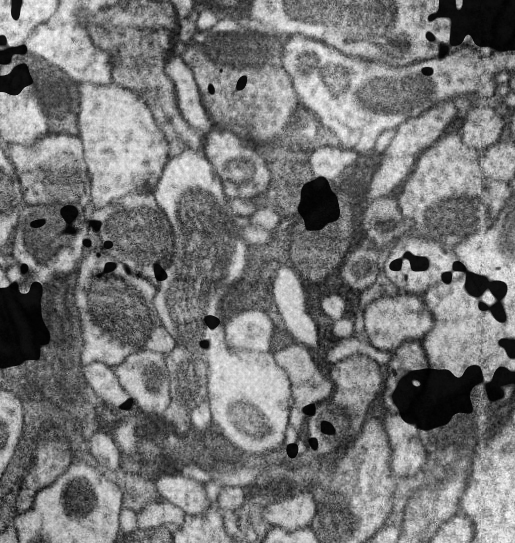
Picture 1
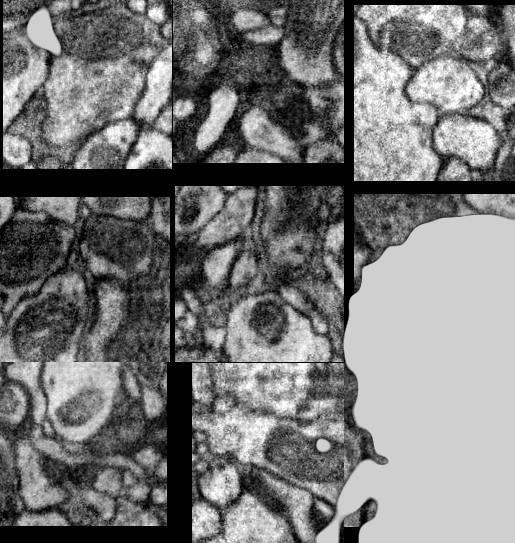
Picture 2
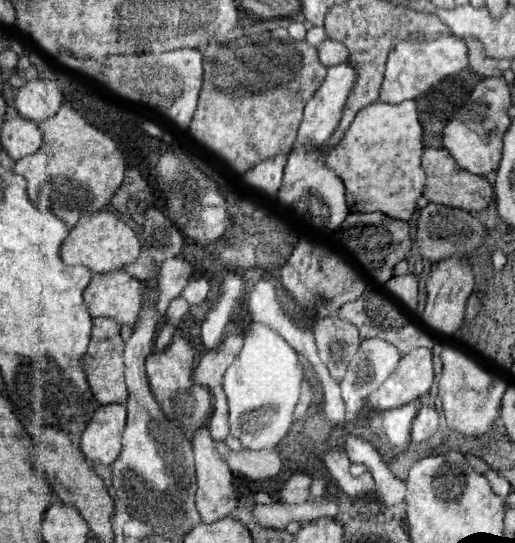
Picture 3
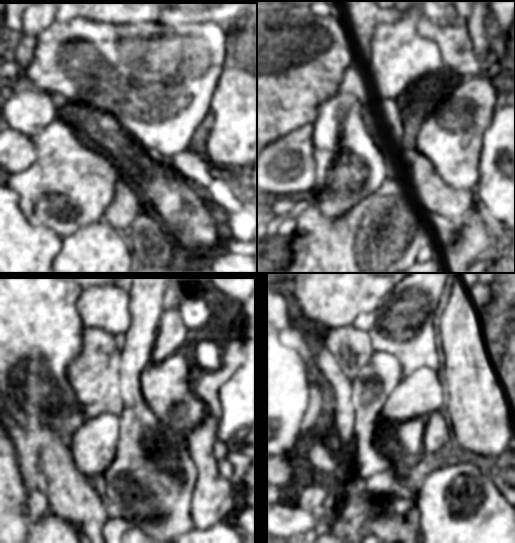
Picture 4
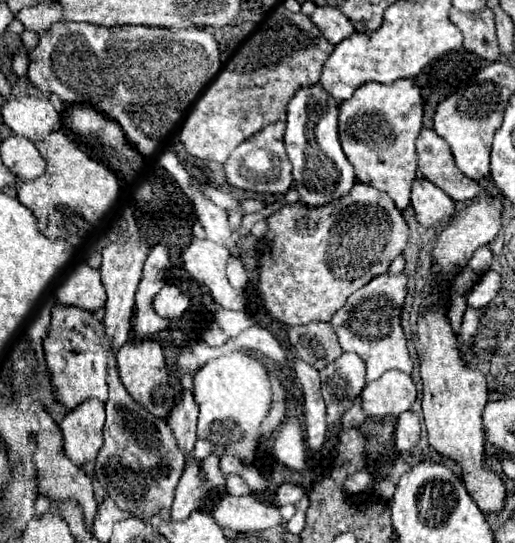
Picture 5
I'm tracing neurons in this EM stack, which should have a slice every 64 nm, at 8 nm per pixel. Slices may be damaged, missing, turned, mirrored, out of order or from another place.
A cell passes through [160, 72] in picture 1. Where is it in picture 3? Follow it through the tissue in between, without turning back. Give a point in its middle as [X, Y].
[368, 26]

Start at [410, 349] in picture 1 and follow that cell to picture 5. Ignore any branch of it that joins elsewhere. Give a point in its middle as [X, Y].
[77, 356]

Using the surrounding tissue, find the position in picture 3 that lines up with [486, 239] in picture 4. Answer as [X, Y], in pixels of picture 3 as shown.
[497, 236]

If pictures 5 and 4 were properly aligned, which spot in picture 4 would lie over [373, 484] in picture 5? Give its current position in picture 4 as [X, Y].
[400, 482]

